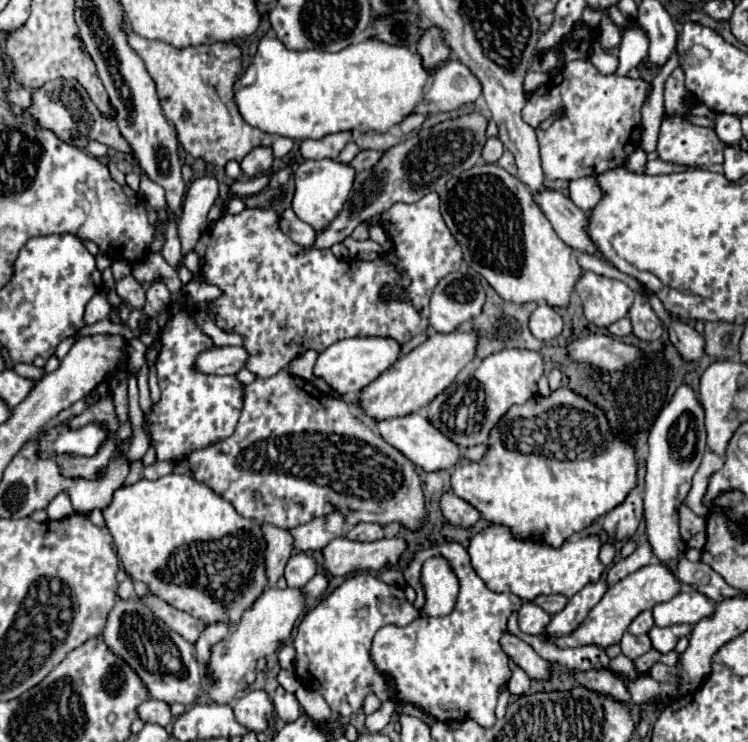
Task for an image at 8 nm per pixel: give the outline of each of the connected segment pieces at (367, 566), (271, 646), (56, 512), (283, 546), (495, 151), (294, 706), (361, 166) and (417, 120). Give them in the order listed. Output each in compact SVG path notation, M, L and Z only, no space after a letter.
M336 537L324 547L324 569L330 575L348 575L358 571L380 571L396 565L408 543L402 537L384 537L372 543Z
M268 587L260 599L254 603L252 609L248 609L242 617L242 621L230 629L228 637L214 645L208 673L214 677L214 683L208 685L210 699L214 703L230 703L238 691L244 691L248 685L256 679L256 661L260 657L272 655L290 635L294 629L294 623L302 615L306 607L306 593L302 593L296 587Z
M58 493L58 495L50 501L50 505L46 507L46 513L48 513L50 519L64 519L64 517L72 515L74 509L72 509L70 497L68 497L66 493Z
M262 525L264 537L266 537L266 573L270 585L274 585L286 567L286 561L292 555L294 549L294 537L290 529L280 529L276 525Z
M488 139L486 145L484 145L484 151L482 151L482 157L486 161L490 161L490 163L496 163L500 159L502 151L504 151L504 147L502 147L502 143L498 139Z
M280 685L274 693L272 703L274 703L274 709L282 721L288 723L288 721L296 721L300 717L300 703L296 701L296 697L292 693L284 691Z
M364 149L360 151L348 165L352 165L356 171L364 171L364 169L370 169L374 167L378 161L380 161L382 153L380 151L370 151L370 149Z
M420 113L408 115L408 117L400 123L400 129L402 129L402 133L410 133L412 129L420 127L420 125L422 125L422 121L424 121L424 115L420 115Z

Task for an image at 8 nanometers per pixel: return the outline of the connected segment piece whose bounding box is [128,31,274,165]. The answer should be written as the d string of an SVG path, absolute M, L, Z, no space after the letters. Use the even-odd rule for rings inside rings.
M128 31L128 41L144 59L148 73L156 81L164 115L174 123L180 145L192 157L202 157L206 163L214 165L226 165L232 159L242 161L254 147L272 145L274 137L250 127L232 101L232 85L240 77L240 49L234 43L176 49L162 41L148 41L134 31Z

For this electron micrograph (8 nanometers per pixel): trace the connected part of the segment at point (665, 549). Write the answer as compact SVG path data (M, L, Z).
M682 385L674 399L662 409L648 437L648 471L646 471L646 491L644 491L644 517L646 535L654 549L654 555L666 563L674 565L678 555L684 553L686 543L678 533L678 507L686 499L692 477L706 451L706 429L704 429L704 409L700 407L694 391Z

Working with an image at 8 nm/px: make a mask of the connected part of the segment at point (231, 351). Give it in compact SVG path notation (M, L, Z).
M218 347L204 351L196 365L202 373L214 375L236 375L240 369L246 367L248 351L244 347Z

